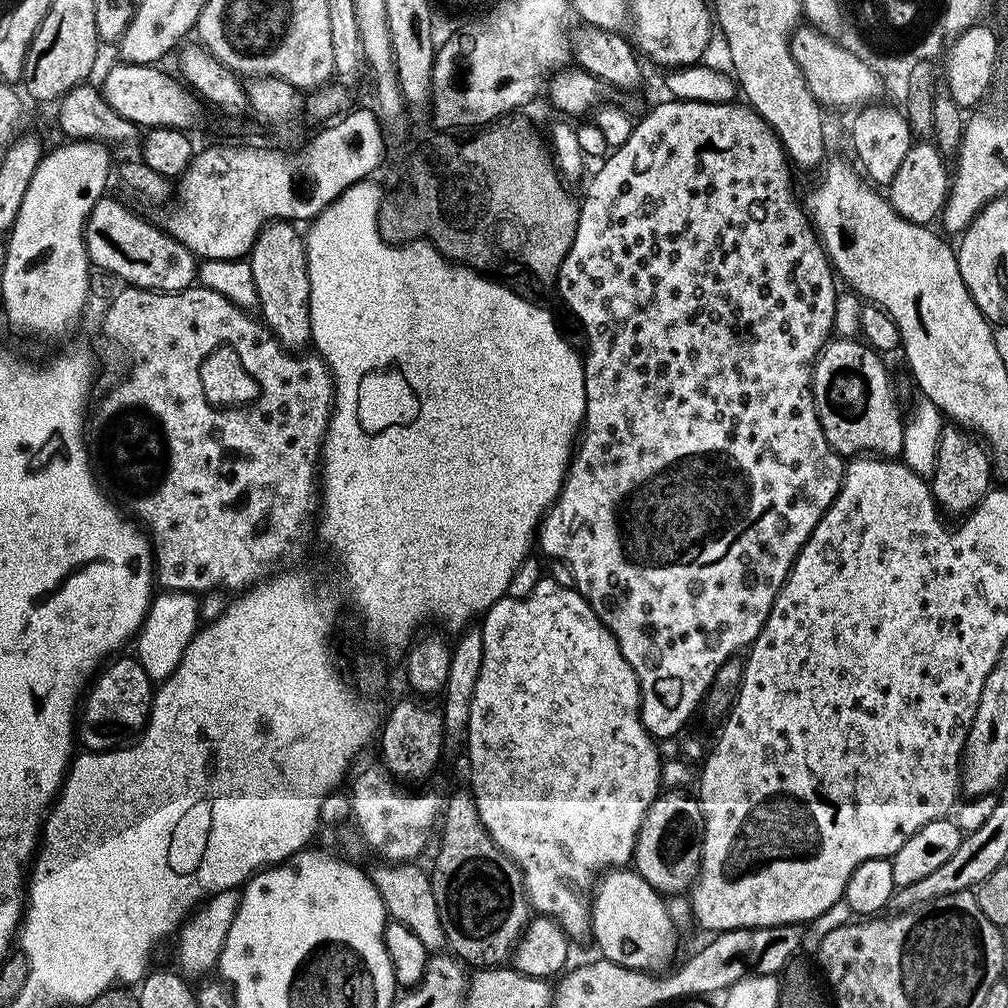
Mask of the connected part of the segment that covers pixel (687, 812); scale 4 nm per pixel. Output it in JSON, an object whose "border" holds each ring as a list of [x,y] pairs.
{"border":[[[664,790],[654,798],[650,810],[642,818],[642,826],[638,830],[638,838],[634,846],[634,854],[631,863],[634,871],[650,886],[655,892],[665,897],[676,893],[687,893],[691,889],[696,875],[700,873],[700,843],[704,841],[704,819],[700,809],[700,801],[695,795],[687,796],[684,790]]]}

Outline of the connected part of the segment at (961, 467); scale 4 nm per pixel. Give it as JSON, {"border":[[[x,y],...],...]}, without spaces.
{"border":[[[944,426],[938,442],[936,468],[930,477],[932,496],[937,505],[949,517],[963,517],[977,508],[993,487],[992,476],[994,477],[994,465],[987,447],[967,428]]]}

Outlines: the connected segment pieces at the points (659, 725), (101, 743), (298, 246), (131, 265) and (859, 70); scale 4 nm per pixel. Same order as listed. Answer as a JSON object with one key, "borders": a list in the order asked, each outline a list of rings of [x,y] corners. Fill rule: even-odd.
{"borders":[[[[668,98],[665,101],[665,104],[654,105],[641,120],[639,117],[635,121],[630,138],[626,138],[626,142],[622,142],[622,146],[611,149],[603,157],[604,165],[593,174],[592,181],[589,182],[588,189],[584,192],[584,201],[580,204],[580,217],[576,220],[576,233],[572,236],[572,245],[569,248],[567,245],[560,261],[560,267],[554,276],[555,287],[557,289],[560,287],[560,296],[564,299],[565,306],[576,315],[576,320],[584,327],[584,336],[588,339],[588,356],[586,352],[583,357],[586,410],[584,411],[582,435],[575,445],[572,463],[568,465],[568,472],[564,476],[564,485],[560,487],[556,503],[548,509],[538,529],[538,548],[541,548],[546,555],[568,564],[569,570],[572,571],[573,581],[571,580],[571,583],[576,591],[586,598],[586,602],[592,607],[592,613],[611,630],[626,662],[630,662],[640,683],[640,721],[647,732],[660,742],[678,735],[687,726],[688,719],[696,712],[696,707],[699,704],[701,707],[705,703],[708,690],[724,663],[752,647],[774,606],[774,598],[778,598],[802,546],[810,538],[814,526],[818,526],[822,514],[826,514],[826,510],[834,502],[846,471],[845,461],[840,453],[835,452],[830,446],[830,442],[822,430],[820,419],[816,413],[816,403],[812,397],[812,365],[816,363],[816,357],[819,356],[820,351],[824,349],[825,344],[833,335],[838,280],[834,275],[832,265],[828,262],[824,246],[812,226],[811,219],[804,211],[803,203],[798,199],[798,192],[796,196],[795,190],[792,189],[793,169],[790,167],[788,156],[785,155],[784,147],[771,125],[767,124],[755,109],[745,106],[743,103],[711,104],[710,102],[690,102],[675,98]]],[[[124,655],[109,659],[97,671],[83,697],[82,711],[78,716],[78,740],[89,752],[109,752],[111,748],[119,748],[143,732],[148,723],[154,681],[135,655]]],[[[287,220],[265,224],[254,242],[248,264],[253,271],[259,315],[274,340],[276,336],[275,343],[289,350],[304,350],[312,344],[310,274],[306,240],[296,228],[299,227]]],[[[110,196],[100,197],[84,224],[85,250],[91,267],[117,276],[125,285],[151,292],[181,292],[193,287],[198,280],[198,257],[164,231],[159,223],[143,220]]],[[[800,24],[789,35],[789,50],[794,62],[819,104],[829,106],[854,106],[858,108],[869,105],[883,97],[885,93],[882,79],[860,57],[852,54],[839,41],[834,42],[827,33]],[[880,97],[881,98],[878,98]]]]}

